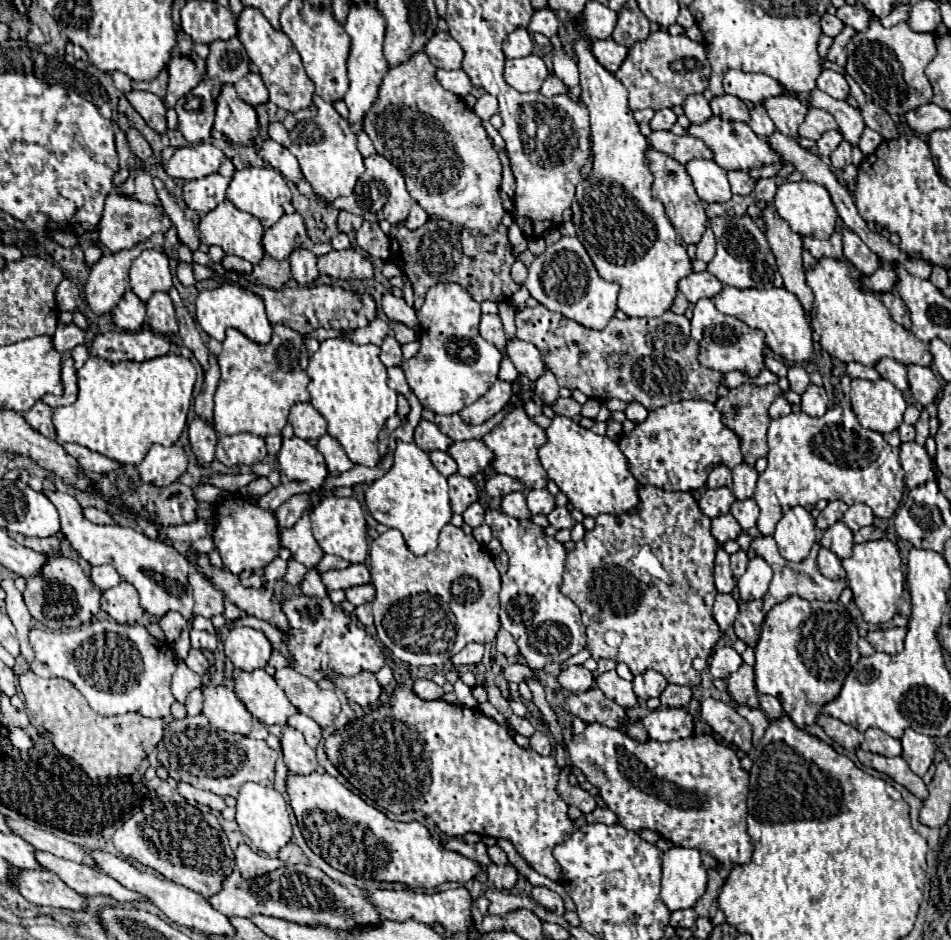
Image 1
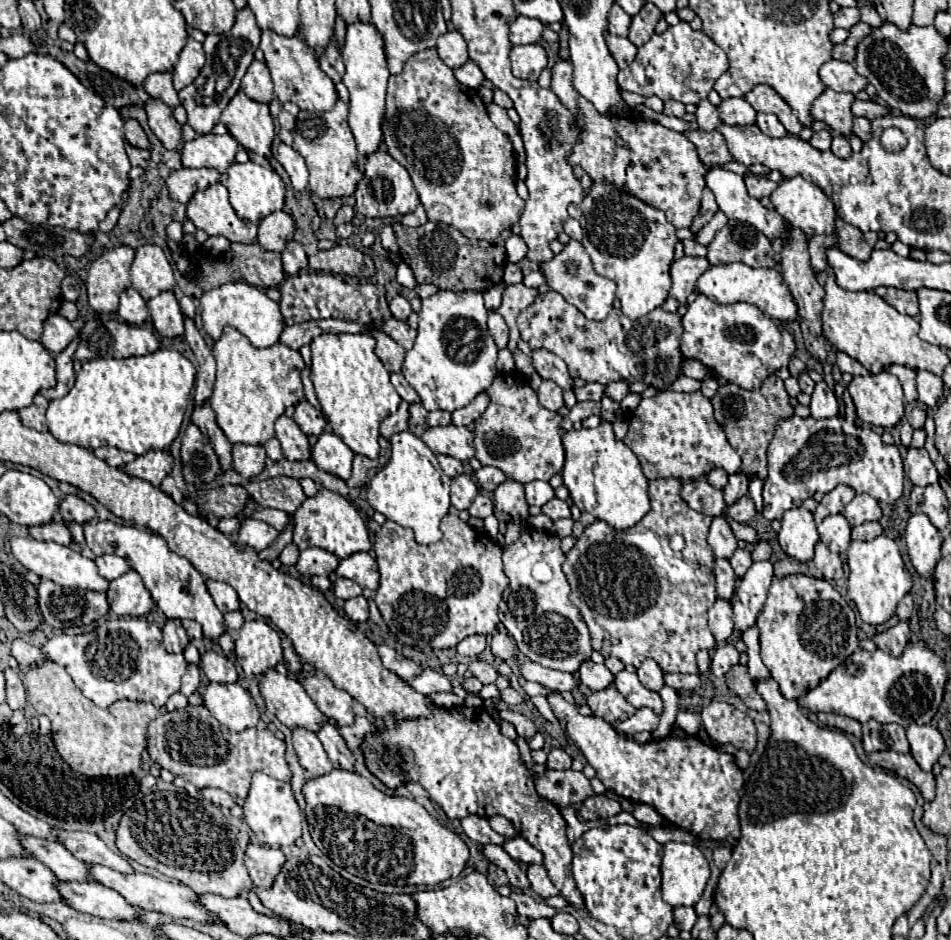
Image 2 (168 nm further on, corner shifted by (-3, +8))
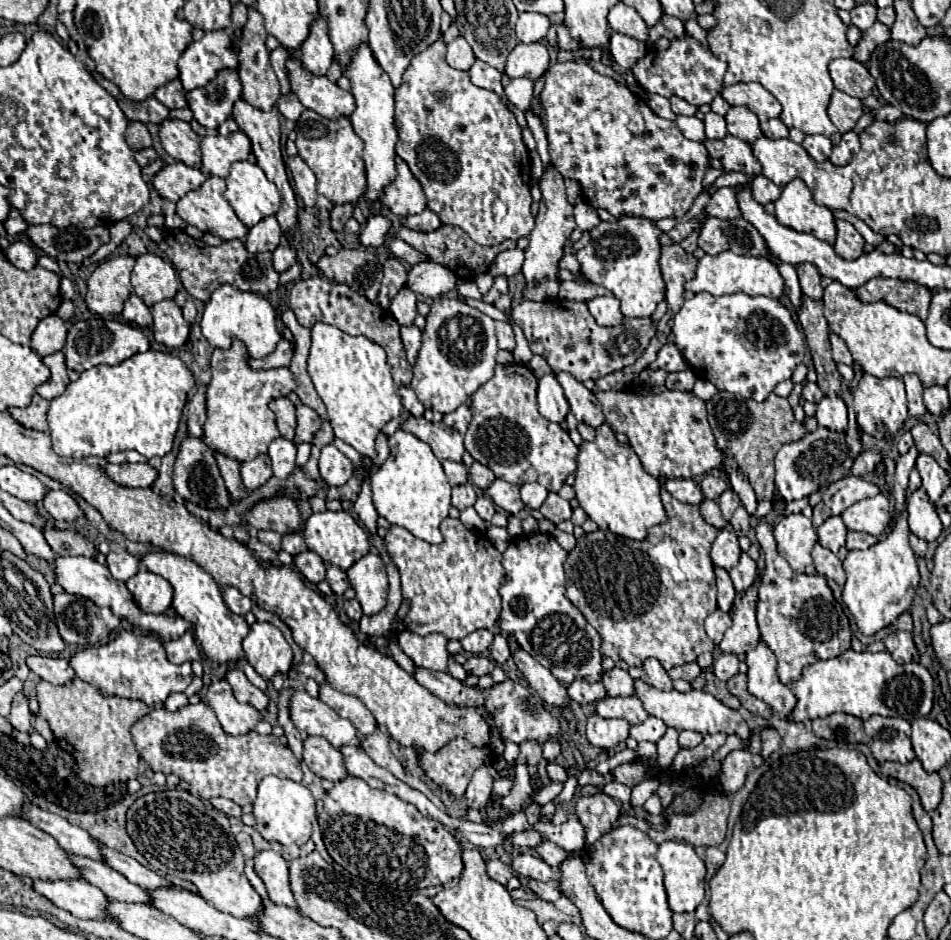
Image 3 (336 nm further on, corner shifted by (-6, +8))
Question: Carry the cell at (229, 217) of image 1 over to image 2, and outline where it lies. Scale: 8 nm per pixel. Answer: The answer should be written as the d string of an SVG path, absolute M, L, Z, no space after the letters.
M221 182L197 192L187 204L187 216L209 236L225 236L229 242L241 244L253 244L257 240L257 226L237 216L229 204L229 192Z

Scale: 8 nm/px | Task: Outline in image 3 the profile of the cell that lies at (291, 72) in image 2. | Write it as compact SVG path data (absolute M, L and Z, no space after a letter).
M292 56L286 62L286 68L290 72L290 86L304 108L314 110L328 120L338 120L340 116L350 116L354 112L354 96L338 88L336 82L330 82L326 76L308 74L302 68L300 58Z

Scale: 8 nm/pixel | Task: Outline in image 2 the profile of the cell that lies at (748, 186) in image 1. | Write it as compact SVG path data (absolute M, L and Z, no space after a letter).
M747 174L745 176L745 186L747 186L747 192L749 192L749 196L753 196L753 198L763 198L763 196L769 196L775 188L777 188L777 184L775 182L771 182L769 178L765 178L765 176L755 176L755 174Z

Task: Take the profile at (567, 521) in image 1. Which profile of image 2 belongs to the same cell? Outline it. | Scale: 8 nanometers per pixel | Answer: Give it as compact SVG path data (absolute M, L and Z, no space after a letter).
M553 498L549 500L543 508L543 514L547 514L551 520L561 520L561 518L571 518L571 512L569 512L569 504L559 500L559 498Z

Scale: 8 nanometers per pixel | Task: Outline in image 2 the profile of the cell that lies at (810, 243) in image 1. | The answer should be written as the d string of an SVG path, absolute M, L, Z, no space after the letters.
M821 234L821 236L811 236L809 238L809 254L811 254L811 266L815 272L827 268L825 252L829 248L837 248L839 240L835 234Z

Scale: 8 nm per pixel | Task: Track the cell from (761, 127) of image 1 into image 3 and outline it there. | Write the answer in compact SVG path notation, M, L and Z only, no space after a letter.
M780 118L776 120L766 120L760 124L762 128L762 134L766 138L772 138L772 140L780 140L780 138L788 138L788 128L784 126L784 122Z

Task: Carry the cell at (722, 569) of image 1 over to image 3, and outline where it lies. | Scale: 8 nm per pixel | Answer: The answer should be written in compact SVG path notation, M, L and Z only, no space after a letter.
M716 568L716 588L718 588L718 608L722 612L728 612L732 608L736 590L734 590L732 580L724 568Z

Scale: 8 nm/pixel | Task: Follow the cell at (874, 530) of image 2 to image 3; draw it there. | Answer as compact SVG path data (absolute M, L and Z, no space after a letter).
M848 532L846 536L846 548L848 550L866 550L878 542L876 536L864 534L864 532Z

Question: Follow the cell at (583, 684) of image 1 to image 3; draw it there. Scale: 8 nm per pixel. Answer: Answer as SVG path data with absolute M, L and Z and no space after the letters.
M612 668L610 674L604 672L602 684L608 696L632 696L634 694L634 678L622 668Z

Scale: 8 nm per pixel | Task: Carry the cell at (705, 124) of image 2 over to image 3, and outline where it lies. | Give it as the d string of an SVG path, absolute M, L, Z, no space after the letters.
M708 112L706 118L704 118L704 124L706 124L706 138L708 140L722 140L728 132L726 132L726 122L722 116L714 114L714 112Z

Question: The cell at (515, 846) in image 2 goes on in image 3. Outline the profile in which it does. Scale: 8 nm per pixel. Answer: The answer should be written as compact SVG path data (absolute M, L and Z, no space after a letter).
M544 842L544 844L536 846L536 850L538 850L538 854L542 856L542 860L544 860L544 862L548 862L550 866L560 866L560 864L570 856L570 854L572 854L572 856L580 856L580 850L566 852L564 848L556 846L554 842Z

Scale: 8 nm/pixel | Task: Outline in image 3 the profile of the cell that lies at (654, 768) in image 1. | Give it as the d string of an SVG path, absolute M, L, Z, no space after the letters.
M518 648L512 654L514 664L522 670L524 678L528 680L530 688L548 704L552 706L566 706L568 704L568 694L566 690L560 686L560 682L552 676L552 672L548 672L548 668L544 668L538 660L534 660L528 652L524 652L522 648Z

